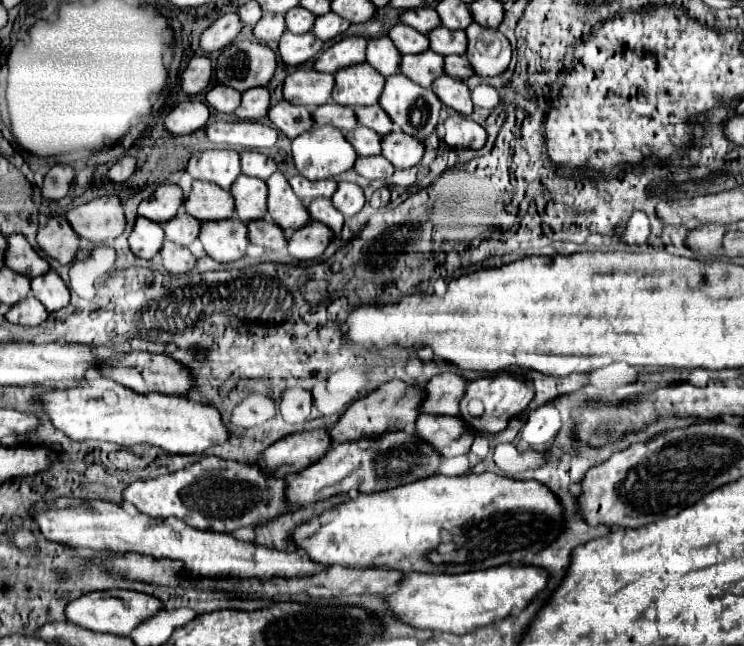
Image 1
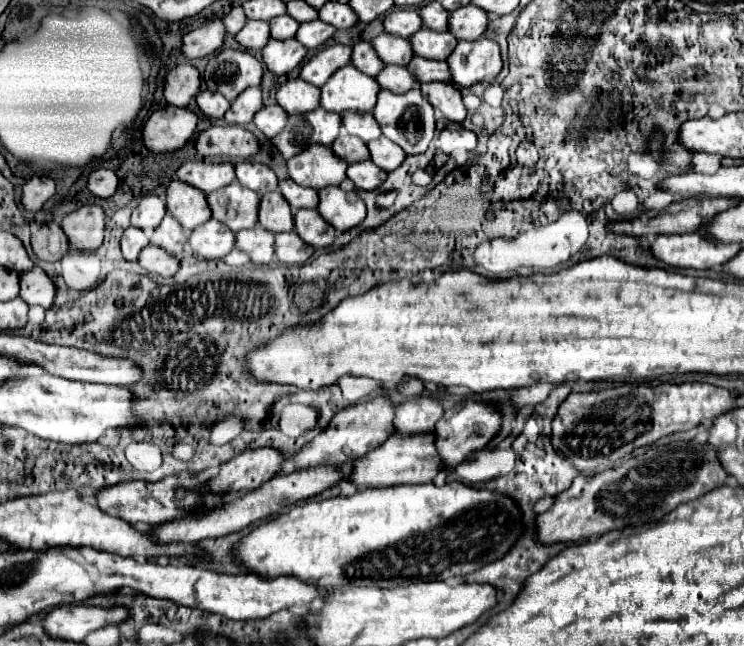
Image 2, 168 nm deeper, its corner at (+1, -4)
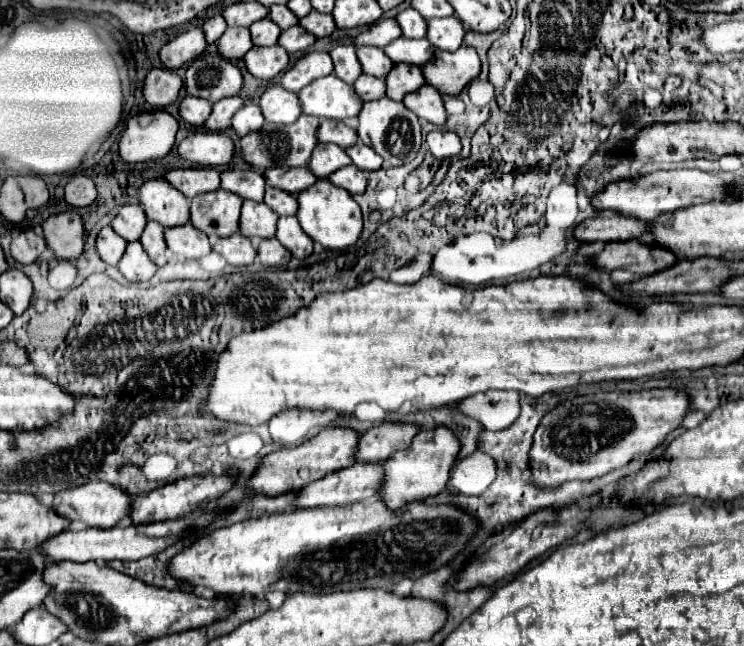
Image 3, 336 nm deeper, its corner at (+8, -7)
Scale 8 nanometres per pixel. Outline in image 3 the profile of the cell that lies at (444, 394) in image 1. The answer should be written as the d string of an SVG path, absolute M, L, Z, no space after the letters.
M381 422L369 428L357 448L357 458L363 462L381 462L393 452L407 448L421 428L409 422Z

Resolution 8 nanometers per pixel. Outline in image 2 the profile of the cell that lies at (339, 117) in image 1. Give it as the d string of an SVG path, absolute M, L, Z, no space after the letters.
M318 107L306 115L290 115L282 133L278 133L278 137L270 137L268 143L282 153L284 159L290 159L310 145L330 147L338 137L340 127L342 119L338 113Z

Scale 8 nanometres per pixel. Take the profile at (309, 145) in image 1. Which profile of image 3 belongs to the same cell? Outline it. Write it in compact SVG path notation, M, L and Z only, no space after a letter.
M301 166L301 168L287 168L285 172L283 172L283 168L269 168L269 170L265 170L265 180L269 186L295 194L295 192L309 188L319 178L307 166Z

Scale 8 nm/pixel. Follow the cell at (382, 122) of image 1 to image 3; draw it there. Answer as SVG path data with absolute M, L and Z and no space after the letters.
M321 120L319 142L331 142L331 144L337 144L341 148L349 148L349 146L355 146L357 140L359 140L357 130L347 126L345 122L339 122L339 120Z

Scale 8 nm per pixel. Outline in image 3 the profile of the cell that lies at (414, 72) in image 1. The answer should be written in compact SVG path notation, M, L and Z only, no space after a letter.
M361 74L359 80L353 84L355 90L359 92L359 96L367 102L367 100L375 100L375 98L383 98L387 92L387 84L383 78L377 76L369 76L369 74Z

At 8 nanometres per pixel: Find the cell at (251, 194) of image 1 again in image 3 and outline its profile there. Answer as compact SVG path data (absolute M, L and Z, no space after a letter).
M223 188L191 200L191 224L207 236L231 236L239 232L243 198Z

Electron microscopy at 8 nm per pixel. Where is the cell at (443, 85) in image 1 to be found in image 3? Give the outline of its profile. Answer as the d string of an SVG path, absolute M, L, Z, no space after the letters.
M425 84L421 86L417 92L411 92L405 96L403 100L407 104L407 108L411 108L419 118L431 122L431 124L445 124L447 122L447 112L445 112L445 104L443 104L443 96L441 92L431 86Z

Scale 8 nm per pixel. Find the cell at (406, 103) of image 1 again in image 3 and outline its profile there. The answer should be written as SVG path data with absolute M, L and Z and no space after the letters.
M379 98L363 104L363 112L359 112L359 138L361 142L367 144L369 136L369 146L383 156L385 166L395 166L395 160L413 160L415 154L419 152L421 146L421 124L419 118L403 104L395 102L391 98Z

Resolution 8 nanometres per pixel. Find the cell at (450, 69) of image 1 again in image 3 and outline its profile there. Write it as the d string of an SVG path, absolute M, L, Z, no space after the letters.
M395 64L387 76L387 96L391 100L403 100L407 94L419 90L425 84L423 68L415 64Z

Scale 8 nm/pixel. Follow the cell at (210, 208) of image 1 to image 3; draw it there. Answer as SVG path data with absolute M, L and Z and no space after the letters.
M165 178L147 180L139 188L139 200L147 218L163 224L165 228L183 226L189 222L189 200Z

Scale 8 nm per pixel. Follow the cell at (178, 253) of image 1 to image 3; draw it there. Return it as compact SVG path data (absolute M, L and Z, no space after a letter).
M129 242L125 254L119 262L119 270L129 282L143 282L143 280L151 280L155 276L157 266L151 264L151 258L147 256L147 252L143 250L143 246L139 242Z

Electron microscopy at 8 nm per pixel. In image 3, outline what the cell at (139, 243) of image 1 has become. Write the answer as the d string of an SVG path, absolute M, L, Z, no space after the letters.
M105 226L99 236L97 236L97 252L101 256L103 262L117 266L123 252L127 248L127 240L123 236L119 236L111 226Z

